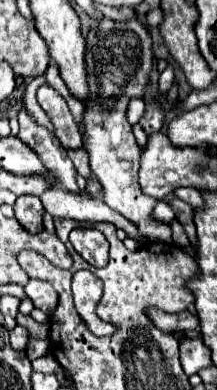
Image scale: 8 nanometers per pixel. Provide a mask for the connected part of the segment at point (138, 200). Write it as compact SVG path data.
M102 17L98 29L92 29L86 37L88 45L88 85L92 93L90 107L84 117L84 149L90 155L92 175L104 187L104 203L134 221L142 235L152 241L172 243L172 229L168 223L156 221L152 209L156 199L144 195L138 185L140 147L132 133L132 125L126 121L128 101L144 97L148 73L152 69L152 39L146 27L132 19L128 23L116 23Z

